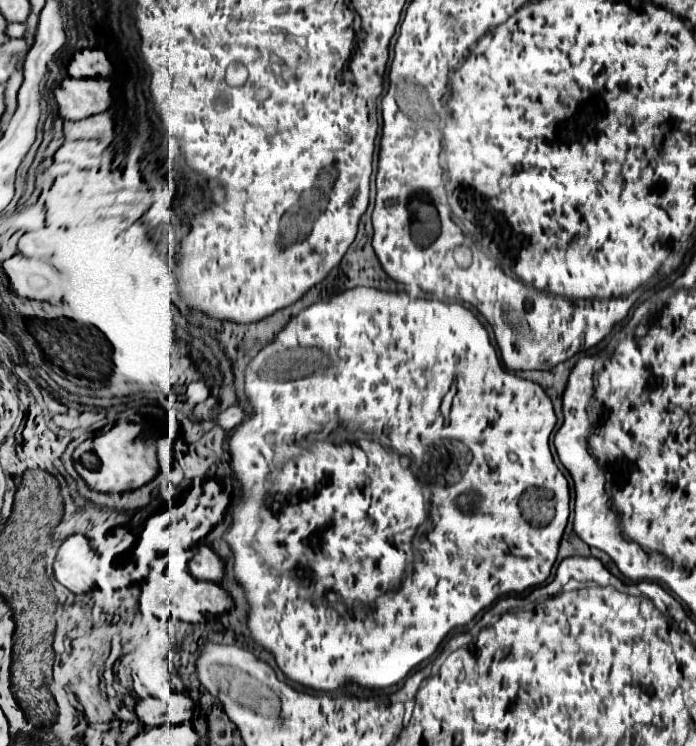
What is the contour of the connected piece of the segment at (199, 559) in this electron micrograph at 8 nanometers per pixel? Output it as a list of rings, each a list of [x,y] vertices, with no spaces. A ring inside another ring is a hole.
[[[197,543],[197,553],[187,561],[187,569],[193,577],[213,583],[219,583],[225,573],[223,561],[205,543]]]

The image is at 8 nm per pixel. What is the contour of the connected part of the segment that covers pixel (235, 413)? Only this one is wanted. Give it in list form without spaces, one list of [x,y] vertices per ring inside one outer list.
[[[233,405],[233,407],[225,409],[225,411],[221,411],[213,421],[215,421],[215,425],[217,425],[217,427],[221,427],[221,429],[225,429],[225,431],[229,433],[229,431],[231,431],[231,429],[235,429],[243,419],[245,419],[243,409],[241,409],[241,407],[237,407],[237,405]]]

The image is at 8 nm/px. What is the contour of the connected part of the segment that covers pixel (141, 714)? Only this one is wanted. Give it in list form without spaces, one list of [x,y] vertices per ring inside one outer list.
[[[143,699],[135,705],[135,715],[137,719],[145,725],[145,727],[157,727],[157,725],[165,725],[165,711],[159,699]]]

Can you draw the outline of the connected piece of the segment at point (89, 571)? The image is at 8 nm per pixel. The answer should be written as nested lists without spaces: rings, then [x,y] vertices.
[[[69,535],[57,549],[53,573],[55,579],[73,593],[87,593],[97,585],[101,555],[89,547],[83,535]]]

